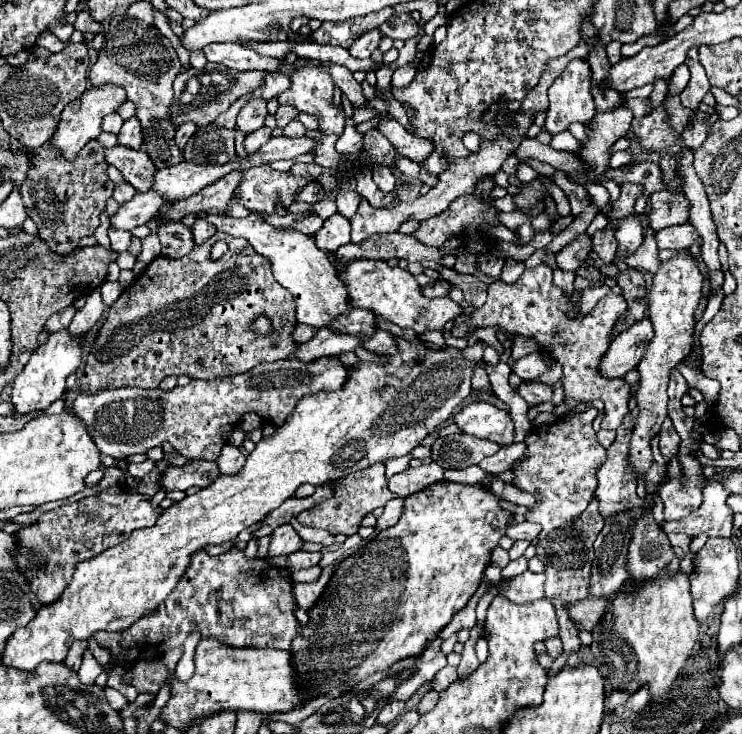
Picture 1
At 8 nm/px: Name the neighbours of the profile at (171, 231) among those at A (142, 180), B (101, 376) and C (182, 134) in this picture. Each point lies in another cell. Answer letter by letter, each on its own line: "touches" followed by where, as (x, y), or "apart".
A: apart
B: touches (178, 258)
C: apart

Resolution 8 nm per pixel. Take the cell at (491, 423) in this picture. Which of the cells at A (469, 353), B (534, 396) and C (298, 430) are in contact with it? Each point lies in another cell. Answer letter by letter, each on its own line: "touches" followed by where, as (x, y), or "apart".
A: apart
B: apart
C: touches (513, 425)

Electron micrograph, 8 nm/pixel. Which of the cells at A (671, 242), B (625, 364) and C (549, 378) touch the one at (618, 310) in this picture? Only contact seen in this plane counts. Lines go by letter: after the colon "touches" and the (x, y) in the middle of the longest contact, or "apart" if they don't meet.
A: apart
B: touches (601, 361)
C: touches (561, 368)

